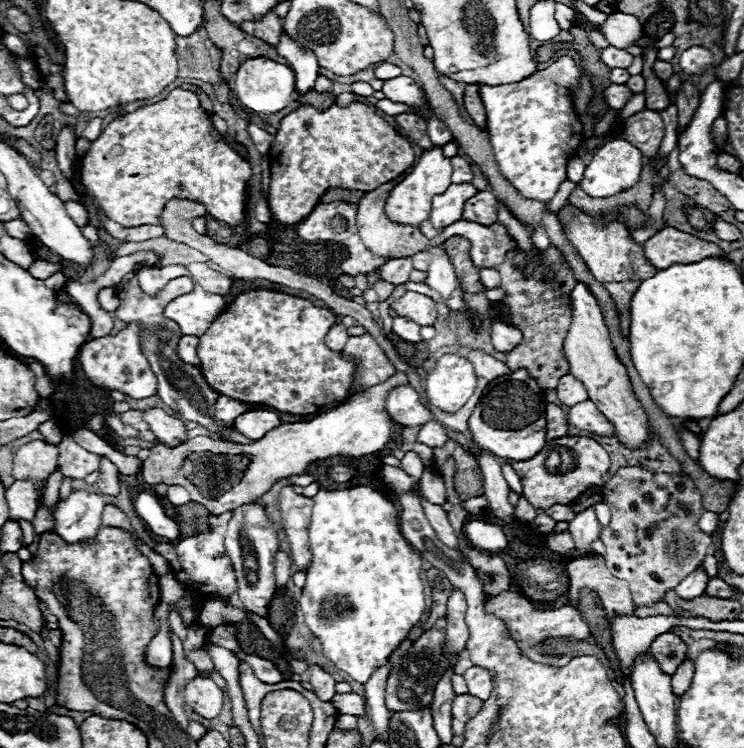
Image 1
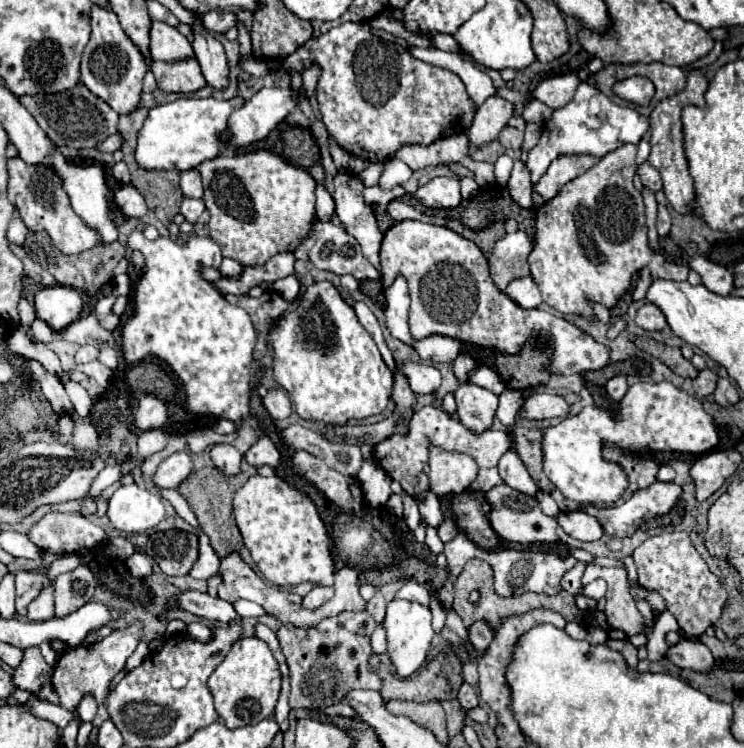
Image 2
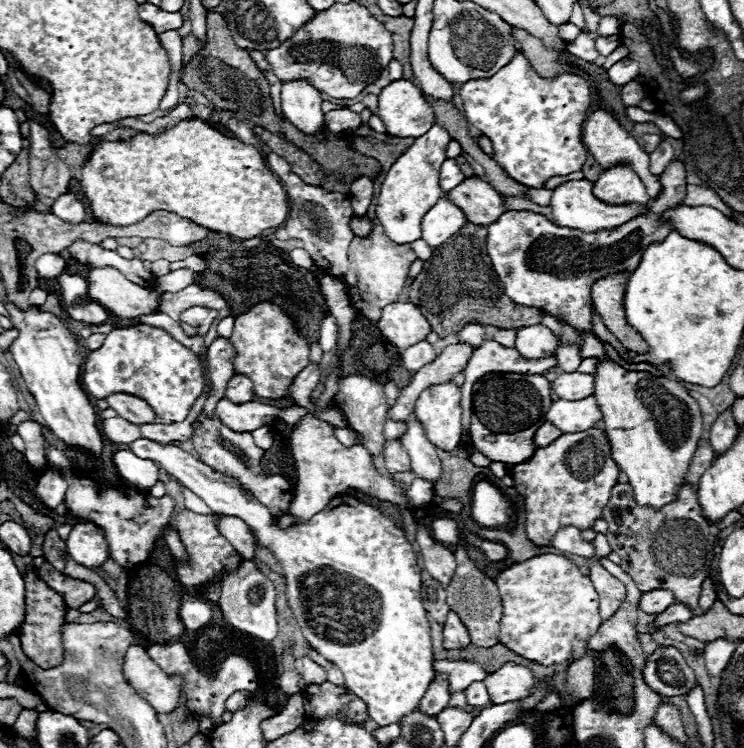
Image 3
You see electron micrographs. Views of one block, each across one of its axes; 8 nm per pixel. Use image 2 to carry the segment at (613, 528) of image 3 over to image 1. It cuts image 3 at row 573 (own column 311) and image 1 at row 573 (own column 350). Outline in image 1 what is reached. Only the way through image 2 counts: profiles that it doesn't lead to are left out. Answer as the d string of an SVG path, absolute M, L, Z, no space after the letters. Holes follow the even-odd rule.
M638 466L620 468L604 484L602 498L610 506L610 512L612 512L610 524L600 534L600 540L606 546L606 556L604 556L606 566L616 578L628 582L628 588L636 606L652 606L654 602L664 600L666 590L676 588L692 570L702 566L702 560L708 554L714 554L710 534L704 534L696 526L704 508L702 508L702 498L688 476L652 474Z

